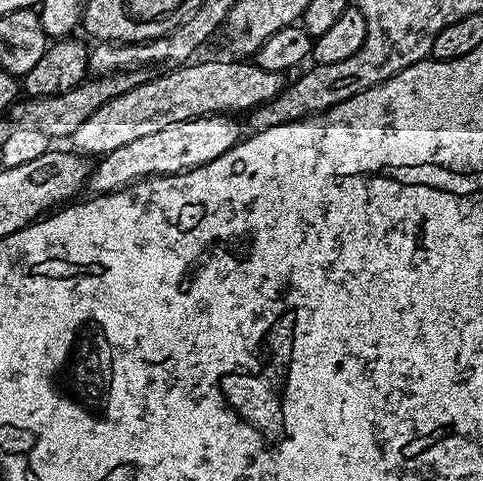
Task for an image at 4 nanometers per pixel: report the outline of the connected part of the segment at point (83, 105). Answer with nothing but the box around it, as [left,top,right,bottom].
[10,70,145,138]

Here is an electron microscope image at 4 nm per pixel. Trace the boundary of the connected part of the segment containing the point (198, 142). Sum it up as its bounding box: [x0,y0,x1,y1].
[87,114,242,194]

